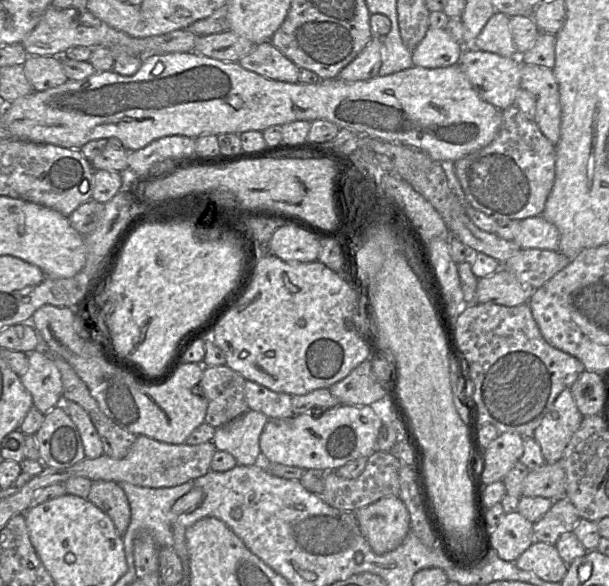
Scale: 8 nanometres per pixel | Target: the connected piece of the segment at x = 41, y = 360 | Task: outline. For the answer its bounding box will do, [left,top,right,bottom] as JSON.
[20,349,62,415]

